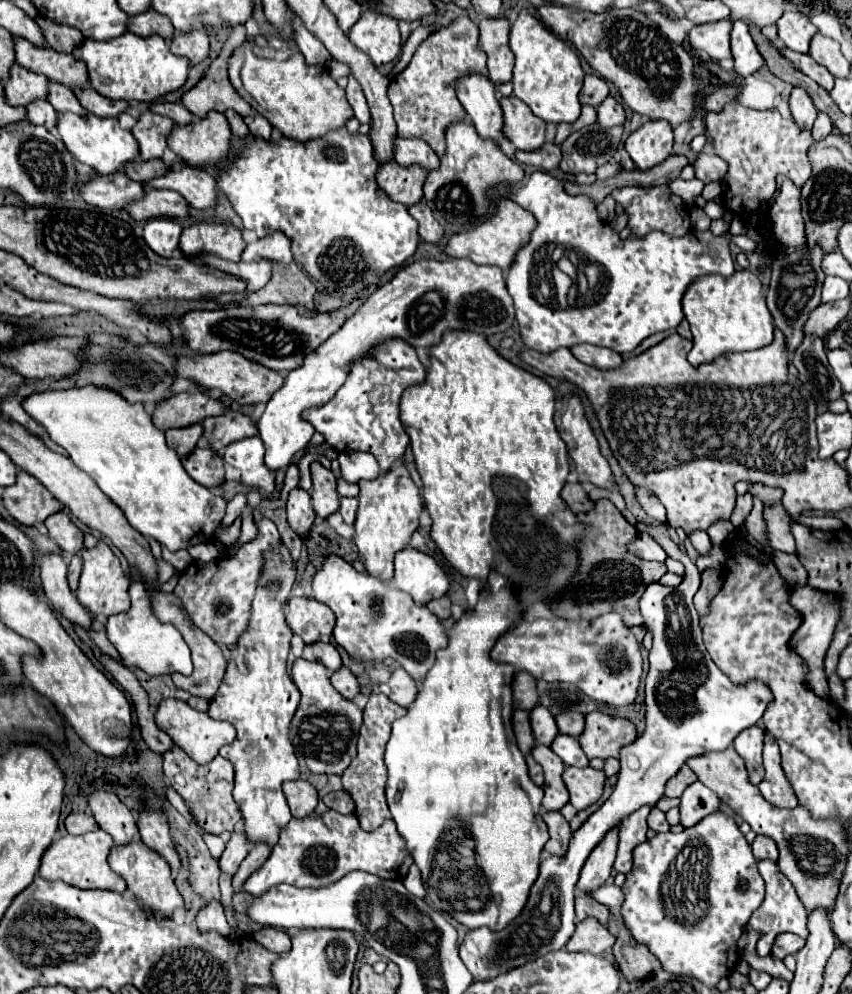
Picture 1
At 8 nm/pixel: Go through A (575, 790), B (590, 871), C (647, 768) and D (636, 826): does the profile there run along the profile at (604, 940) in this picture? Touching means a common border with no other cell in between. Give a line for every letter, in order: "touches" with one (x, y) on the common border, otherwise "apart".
A: apart
B: apart
C: touches (571, 934)
D: apart

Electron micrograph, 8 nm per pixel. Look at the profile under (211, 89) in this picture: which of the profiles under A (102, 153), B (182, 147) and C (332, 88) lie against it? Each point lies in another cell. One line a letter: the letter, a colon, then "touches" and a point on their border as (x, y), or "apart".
A: apart
B: touches (209, 112)
C: touches (233, 85)

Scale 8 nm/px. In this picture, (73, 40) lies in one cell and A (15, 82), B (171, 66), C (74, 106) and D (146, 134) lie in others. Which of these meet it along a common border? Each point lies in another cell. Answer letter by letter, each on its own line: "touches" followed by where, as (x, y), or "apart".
A: apart
B: touches (77, 46)
C: apart
D: apart

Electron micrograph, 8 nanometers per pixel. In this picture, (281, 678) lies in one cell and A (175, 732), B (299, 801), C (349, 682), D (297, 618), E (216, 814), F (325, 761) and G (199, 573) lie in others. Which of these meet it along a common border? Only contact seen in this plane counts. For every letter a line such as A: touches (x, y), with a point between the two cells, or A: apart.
A: touches (229, 723)
B: touches (285, 796)
C: apart
D: touches (285, 618)
E: touches (233, 786)
F: touches (292, 717)
G: touches (257, 590)

